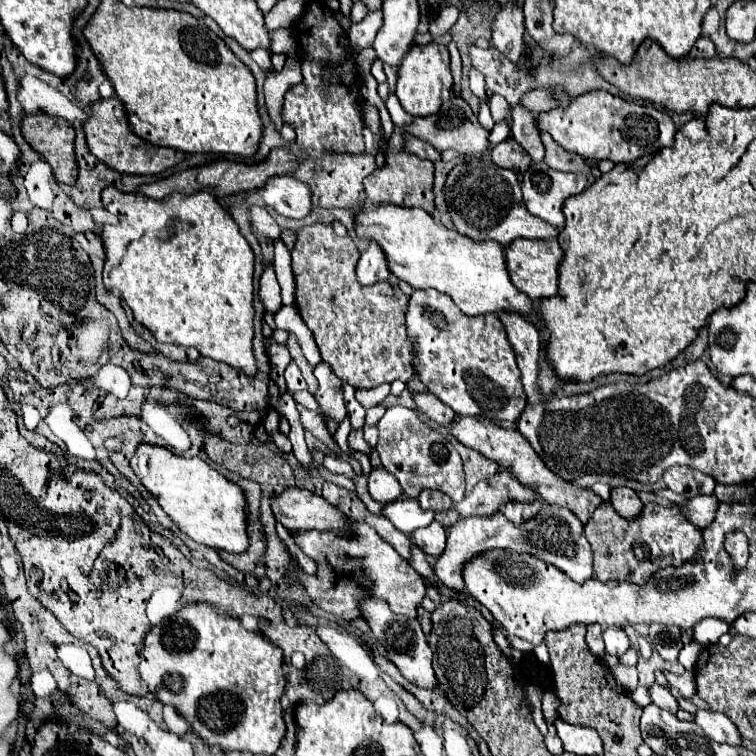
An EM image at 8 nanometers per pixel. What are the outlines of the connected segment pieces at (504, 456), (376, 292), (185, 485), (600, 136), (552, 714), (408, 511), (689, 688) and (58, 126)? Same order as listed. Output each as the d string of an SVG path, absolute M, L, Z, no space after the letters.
M468 416L468 418L458 418L452 426L450 432L468 448L480 452L482 456L486 456L492 462L498 462L500 468L510 468L512 474L516 474L516 480L524 486L528 486L530 490L536 490L536 494L548 502L548 504L558 504L564 508L570 508L580 520L582 524L586 524L594 510L602 504L602 498L598 494L594 494L590 488L578 488L570 482L566 482L564 478L560 478L558 474L552 474L552 470L548 470L548 466L542 462L542 458L532 450L530 442L518 432L518 430L506 430L502 426L492 424L488 418L484 416Z
M316 222L312 226L300 228L296 232L290 256L296 280L298 312L304 324L314 334L322 360L330 364L334 374L354 388L376 388L384 382L392 384L394 380L408 382L416 374L412 366L412 338L408 338L404 320L408 312L408 296L392 286L388 280L378 282L376 286L360 286L360 282L356 282L356 262L360 258L360 252L350 236L336 236L330 224Z
M140 444L130 464L142 484L158 498L164 512L180 524L182 532L186 532L194 542L224 552L244 552L250 546L246 534L248 502L244 490L226 480L208 462L202 458L176 456L162 446Z
M592 90L578 98L572 98L568 106L552 108L538 116L538 130L548 132L562 148L580 154L590 160L632 162L640 156L654 154L658 148L674 142L676 126L668 112L654 106L640 106L626 102L620 96L612 96L604 90Z
M544 692L542 694L542 712L544 712L544 718L548 722L548 733L552 736L557 733L556 728L552 724L558 718L558 704L560 704L554 696L556 696L554 692Z
M410 498L386 504L382 508L382 516L388 518L398 530L404 530L406 534L412 534L414 530L432 524L434 520L432 510L424 510L418 500L410 500Z
M686 670L684 674L680 676L670 674L670 672L664 672L664 674L666 674L666 678L668 678L668 686L670 686L670 689L680 690L680 694L684 698L690 698L692 694L696 694L694 670Z
M26 114L22 132L28 144L52 166L60 184L72 184L78 178L74 154L74 128L64 120L48 114Z

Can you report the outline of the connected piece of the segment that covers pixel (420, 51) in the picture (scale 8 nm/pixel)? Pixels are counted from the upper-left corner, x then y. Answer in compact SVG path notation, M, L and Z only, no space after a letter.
M430 42L430 44L412 44L408 54L404 56L398 68L398 84L396 96L400 98L402 108L410 116L428 116L440 110L442 102L448 100L452 94L452 74L450 74L450 54L446 46Z

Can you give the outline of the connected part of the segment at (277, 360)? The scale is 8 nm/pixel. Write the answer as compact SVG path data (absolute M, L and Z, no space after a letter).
M270 348L268 350L271 365L271 379L278 386L280 394L287 391L284 379L284 371L291 362L291 356L286 348Z

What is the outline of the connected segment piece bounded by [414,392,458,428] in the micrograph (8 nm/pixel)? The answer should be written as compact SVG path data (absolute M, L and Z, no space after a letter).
M426 392L426 394L414 394L414 400L416 400L416 404L418 404L418 410L422 412L422 414L426 414L430 420L434 420L434 422L438 422L440 426L450 426L458 416L448 408L448 406L444 406L442 402L440 402L440 398L436 398L434 394L430 394L430 392Z

